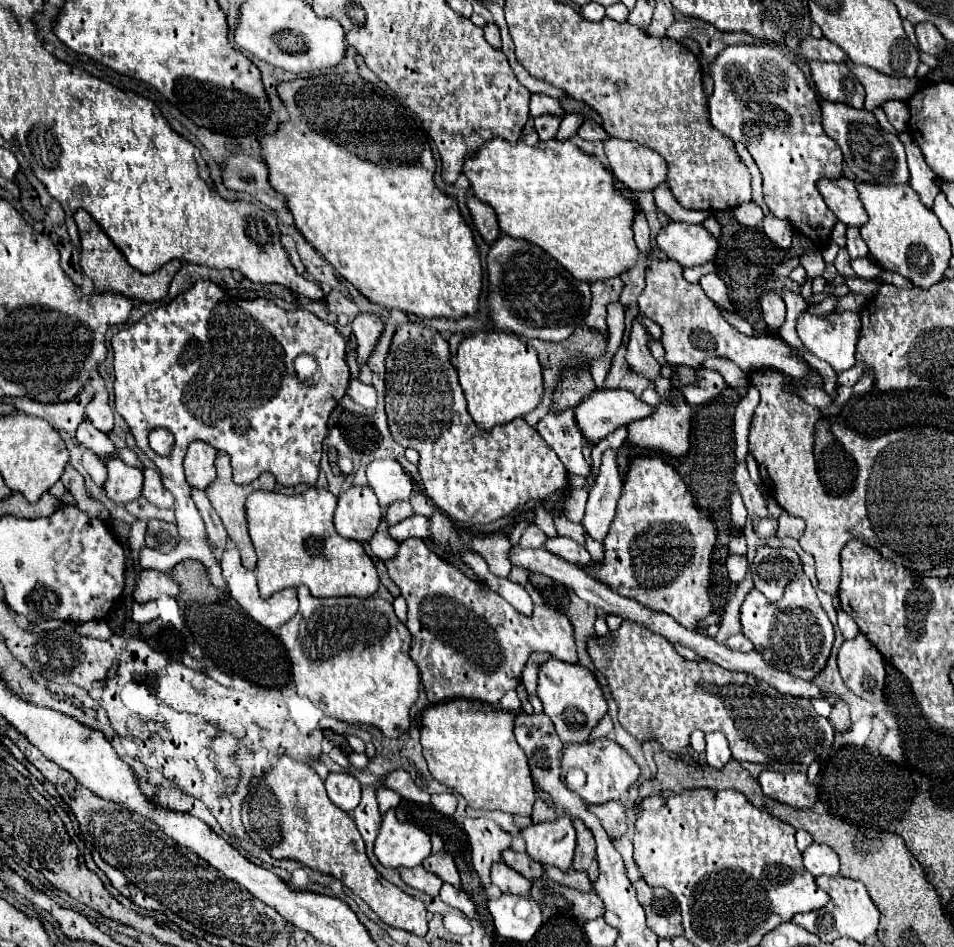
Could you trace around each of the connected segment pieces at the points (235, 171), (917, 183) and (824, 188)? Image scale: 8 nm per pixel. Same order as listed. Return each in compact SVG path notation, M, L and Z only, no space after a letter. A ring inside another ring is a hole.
M238 154L226 160L222 168L224 184L236 192L246 192L274 212L288 210L286 200L268 182L268 168L260 158Z
M908 132L898 134L900 142L906 148L908 156L908 170L910 170L910 186L918 192L921 202L927 207L932 208L936 192L938 192L938 178L934 172L930 172L918 144L914 144L914 138Z
M840 176L836 180L822 178L816 182L818 192L822 194L826 206L834 216L846 226L862 226L866 222L866 210L858 200L858 192L852 180Z

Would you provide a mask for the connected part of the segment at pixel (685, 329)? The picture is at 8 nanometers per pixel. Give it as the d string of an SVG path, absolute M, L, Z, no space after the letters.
M636 204L636 210L638 212L634 220L634 240L636 240L636 246L646 254L646 260L648 260L646 288L642 290L638 298L638 306L646 318L650 318L652 322L656 322L662 328L660 342L666 350L670 350L666 352L668 364L686 364L692 368L700 368L702 362L708 358L726 356L736 366L740 366L744 372L750 372L762 366L774 366L782 372L788 372L788 376L792 378L802 378L814 370L806 362L792 358L790 346L784 346L782 340L776 340L770 336L746 336L746 334L740 334L736 328L732 328L724 320L720 308L704 294L700 284L692 284L684 280L682 266L678 266L678 262L670 258L658 260L652 254L648 222L644 214L640 212L638 204Z

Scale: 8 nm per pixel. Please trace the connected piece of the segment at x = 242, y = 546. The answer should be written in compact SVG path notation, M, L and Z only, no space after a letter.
M218 454L218 458L216 458L216 468L218 468L218 476L216 476L216 480L206 488L206 494L208 494L208 498L210 498L210 502L212 502L212 506L214 506L214 510L216 510L216 514L220 516L220 520L222 520L222 524L224 524L224 528L228 530L228 536L230 536L230 540L236 544L236 548L240 550L240 554L242 554L242 564L246 564L246 568L250 568L250 570L254 570L256 568L256 554L254 554L254 546L252 546L252 540L250 540L250 534L248 534L248 524L246 524L246 498L254 492L254 490L274 490L274 486L276 486L276 478L270 474L270 472L266 472L266 474L262 474L256 482L252 482L252 484L248 484L248 486L238 486L238 484L234 484L232 482L232 466L230 466L230 458L226 456L226 454Z

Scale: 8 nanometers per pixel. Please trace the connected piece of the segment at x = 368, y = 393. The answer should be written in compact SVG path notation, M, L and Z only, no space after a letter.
M352 380L350 388L348 388L348 396L352 400L356 400L358 404L362 404L364 408L374 410L376 408L376 390L372 386L362 384L360 380Z

